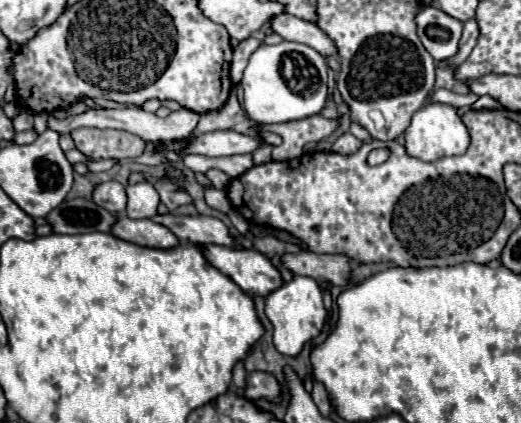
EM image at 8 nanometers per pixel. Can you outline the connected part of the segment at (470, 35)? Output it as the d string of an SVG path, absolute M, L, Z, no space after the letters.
M475 18L467 20L463 24L463 36L461 36L461 42L459 42L459 52L449 60L449 62L439 62L439 66L459 66L467 60L467 56L471 54L473 46L477 44L477 38L479 38L479 24Z

